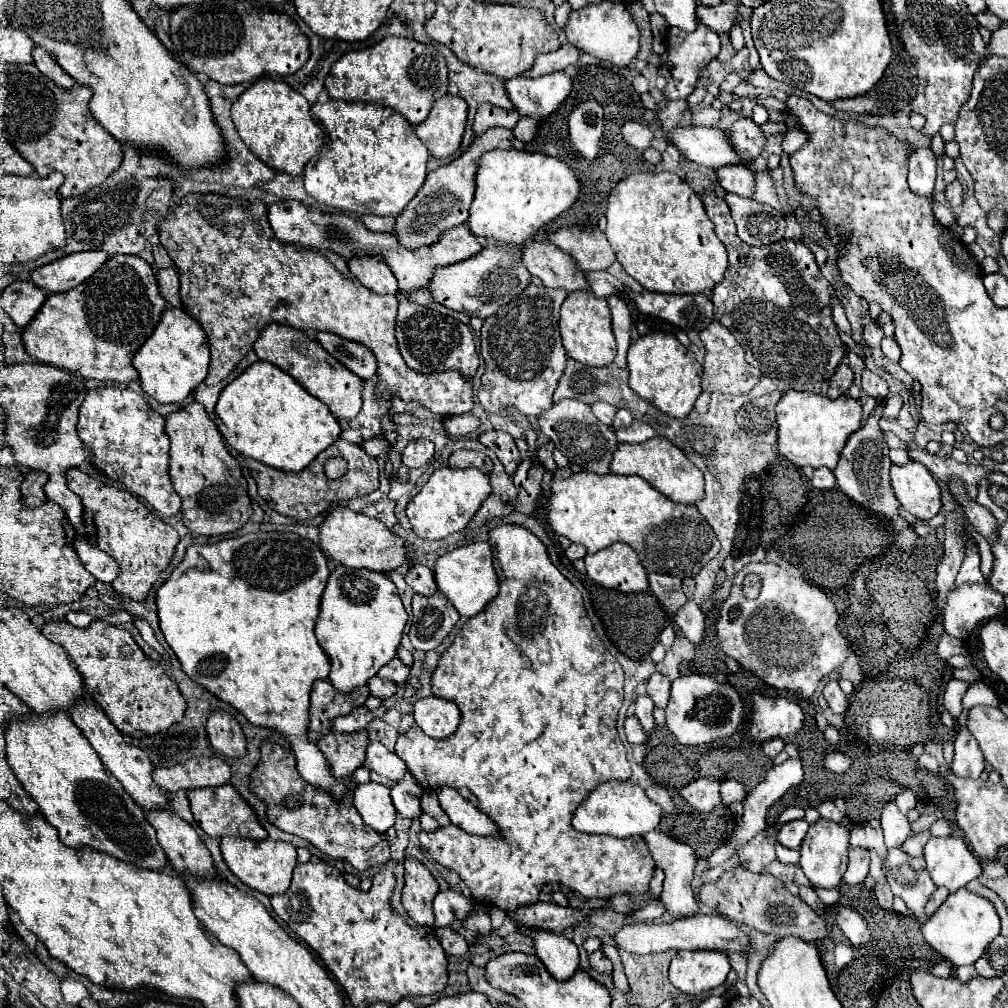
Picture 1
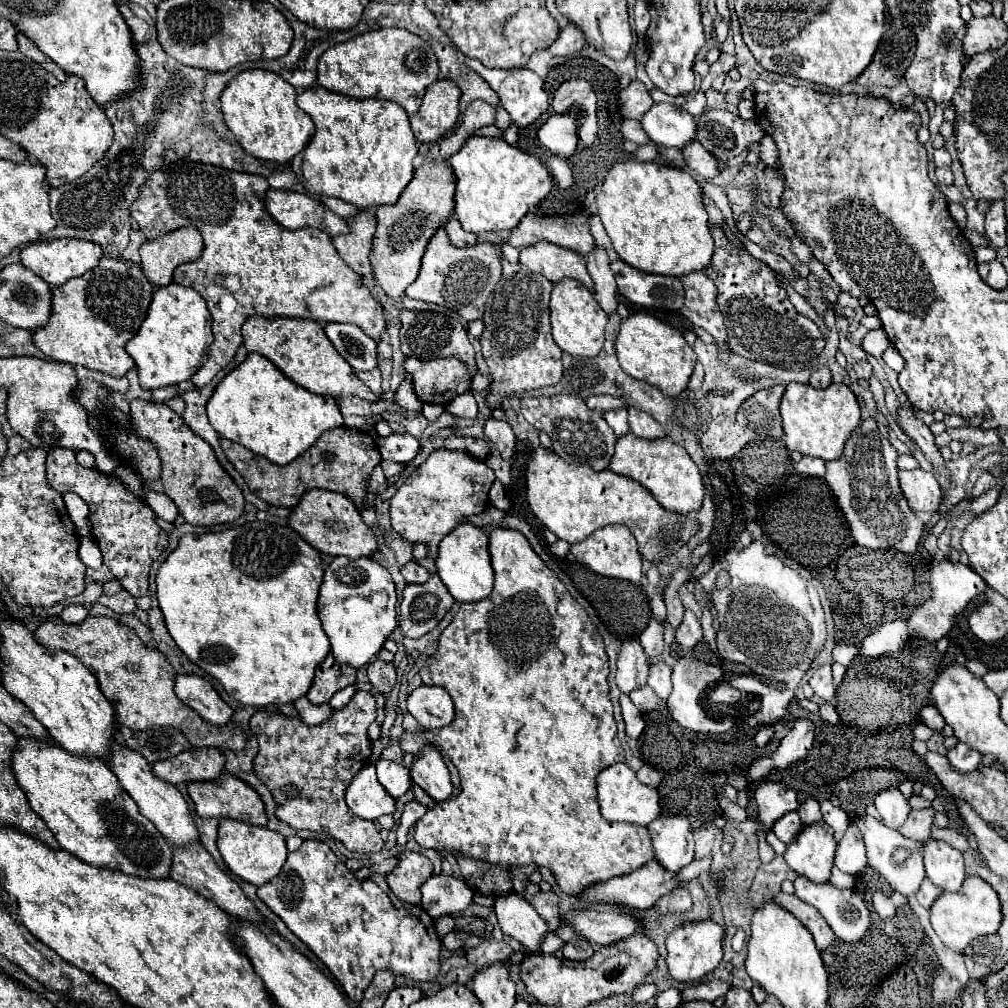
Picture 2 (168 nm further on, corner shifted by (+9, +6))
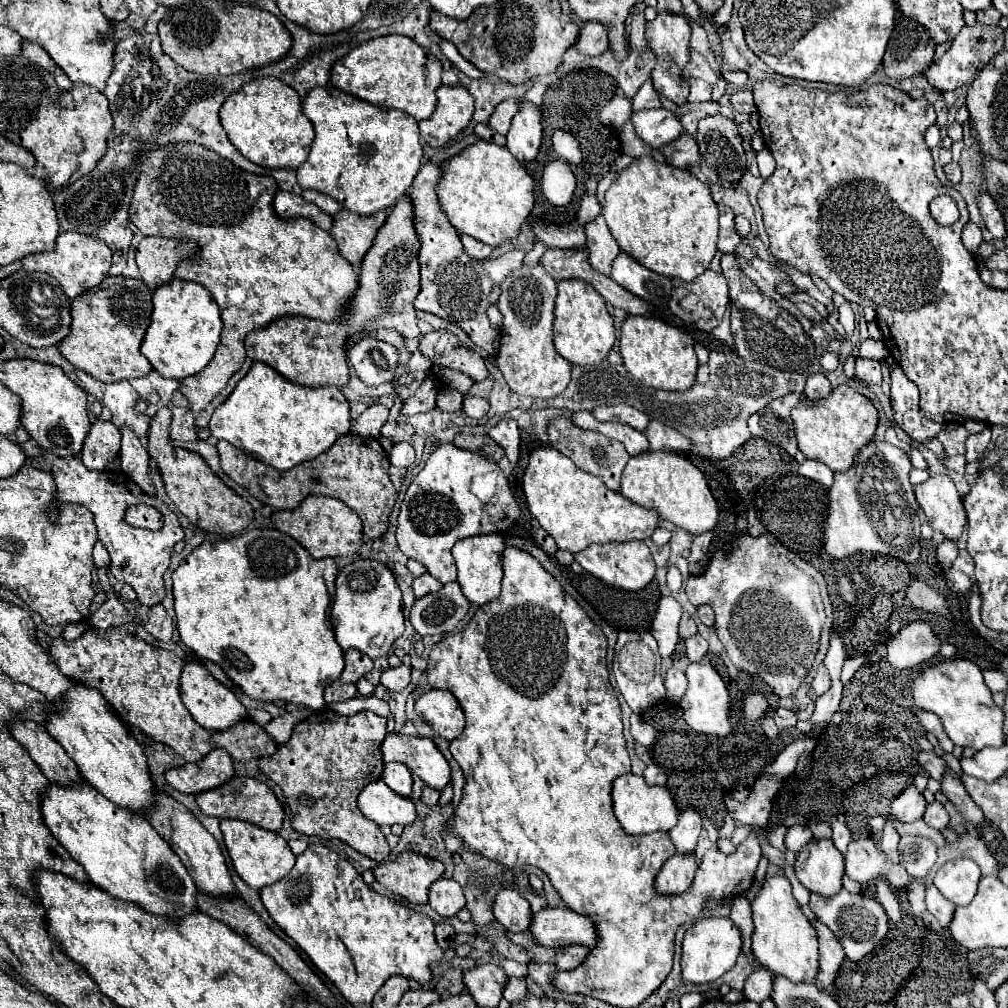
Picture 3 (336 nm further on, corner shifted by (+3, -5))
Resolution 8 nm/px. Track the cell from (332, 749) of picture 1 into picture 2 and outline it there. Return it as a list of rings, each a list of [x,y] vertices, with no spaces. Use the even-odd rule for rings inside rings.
[[[357,690],[345,708],[335,710],[331,720],[319,726],[307,726],[297,716],[291,718],[291,716],[271,714],[265,710],[257,710],[251,716],[249,732],[259,742],[259,754],[253,760],[253,772],[273,794],[277,804],[275,816],[281,822],[289,824],[295,830],[309,830],[317,834],[329,832],[329,836],[341,840],[349,852],[375,854],[383,848],[383,840],[377,824],[357,818],[345,804],[345,788],[351,784],[353,776],[367,764],[367,754],[371,754],[371,740],[367,738],[367,728],[375,720],[375,706],[377,706],[375,698],[369,692]]]

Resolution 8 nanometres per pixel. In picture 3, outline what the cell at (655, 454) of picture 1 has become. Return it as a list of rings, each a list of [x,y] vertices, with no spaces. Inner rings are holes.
[[[645,451],[631,457],[621,477],[621,493],[633,503],[657,511],[659,517],[691,535],[711,531],[719,517],[717,501],[711,495],[703,473],[689,459],[669,451]]]

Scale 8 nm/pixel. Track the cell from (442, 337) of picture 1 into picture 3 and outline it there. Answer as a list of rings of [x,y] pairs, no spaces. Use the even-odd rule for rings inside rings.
[[[431,331],[421,337],[421,353],[431,359],[433,365],[445,365],[463,371],[475,381],[483,381],[487,377],[483,357],[471,347],[461,345],[451,331]]]

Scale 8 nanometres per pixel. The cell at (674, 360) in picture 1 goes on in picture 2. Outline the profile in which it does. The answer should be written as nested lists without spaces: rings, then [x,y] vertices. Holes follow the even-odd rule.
[[[643,312],[623,320],[615,340],[615,350],[623,372],[633,376],[635,380],[643,380],[651,386],[657,386],[665,396],[679,396],[687,388],[693,366],[697,362],[693,348],[687,346],[677,328]]]

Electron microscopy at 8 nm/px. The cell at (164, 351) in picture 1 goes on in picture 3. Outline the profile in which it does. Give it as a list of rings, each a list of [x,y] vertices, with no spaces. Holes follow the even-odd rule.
[[[171,279],[153,291],[153,315],[147,327],[141,353],[151,361],[153,369],[167,379],[183,379],[197,375],[213,359],[219,345],[221,317],[219,305],[211,293],[193,281]]]

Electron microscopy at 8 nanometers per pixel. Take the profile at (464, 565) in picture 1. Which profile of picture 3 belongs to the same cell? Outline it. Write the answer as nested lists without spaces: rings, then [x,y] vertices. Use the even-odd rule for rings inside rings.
[[[491,533],[491,535],[473,535],[467,539],[461,539],[453,547],[453,557],[459,569],[457,583],[461,585],[465,597],[471,603],[485,605],[493,601],[501,593],[501,553],[505,549],[503,535]]]

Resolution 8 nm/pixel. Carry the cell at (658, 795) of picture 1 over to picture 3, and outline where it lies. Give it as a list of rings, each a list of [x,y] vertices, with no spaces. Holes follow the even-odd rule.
[[[649,763],[647,767],[645,767],[645,781],[649,783],[649,785],[665,785],[667,783],[667,773],[665,773],[665,769],[663,767],[659,767],[659,765],[655,765],[655,763]]]

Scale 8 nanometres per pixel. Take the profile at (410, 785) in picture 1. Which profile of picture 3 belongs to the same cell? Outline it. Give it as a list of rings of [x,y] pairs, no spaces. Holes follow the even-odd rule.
[[[385,763],[383,769],[383,781],[399,795],[409,797],[411,795],[411,787],[413,787],[413,779],[411,779],[411,771],[403,765],[403,763]]]

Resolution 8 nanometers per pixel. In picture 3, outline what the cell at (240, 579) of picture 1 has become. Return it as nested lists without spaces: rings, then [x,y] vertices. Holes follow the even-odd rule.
[[[249,529],[247,533],[239,535],[239,537],[231,537],[225,541],[217,541],[217,543],[203,543],[199,547],[195,547],[191,551],[191,555],[187,555],[181,565],[173,571],[173,595],[175,595],[175,613],[177,613],[177,629],[179,635],[183,639],[183,643],[201,659],[211,659],[217,665],[221,665],[221,669],[235,681],[237,687],[241,687],[241,691],[257,701],[277,701],[283,699],[287,703],[295,703],[295,705],[305,705],[309,709],[321,709],[325,705],[323,701],[323,689],[333,683],[343,667],[343,651],[339,649],[339,643],[335,641],[335,633],[333,633],[333,625],[331,625],[331,617],[329,617],[329,605],[331,605],[331,591],[333,589],[325,575],[337,575],[337,563],[335,559],[313,559],[305,547],[301,547],[293,537],[277,531],[277,529]]]

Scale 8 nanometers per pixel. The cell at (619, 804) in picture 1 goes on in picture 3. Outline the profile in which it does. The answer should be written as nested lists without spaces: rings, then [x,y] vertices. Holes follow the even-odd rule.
[[[625,773],[615,779],[613,783],[613,809],[615,817],[619,819],[621,827],[629,835],[643,835],[643,833],[653,833],[653,831],[669,831],[677,825],[677,805],[669,793],[667,787],[659,785],[647,785],[641,775]]]

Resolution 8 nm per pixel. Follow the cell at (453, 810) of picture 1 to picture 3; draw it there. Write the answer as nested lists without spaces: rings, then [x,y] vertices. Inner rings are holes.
[[[389,733],[381,745],[385,761],[399,761],[407,765],[425,785],[441,791],[449,781],[449,763],[437,749],[431,737],[411,737],[403,733]]]

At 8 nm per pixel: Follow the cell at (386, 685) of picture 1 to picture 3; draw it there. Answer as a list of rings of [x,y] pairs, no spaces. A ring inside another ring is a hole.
[[[399,665],[399,667],[389,667],[381,675],[381,685],[389,691],[403,691],[411,681],[411,667],[409,665]]]

